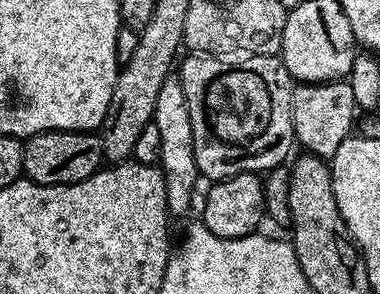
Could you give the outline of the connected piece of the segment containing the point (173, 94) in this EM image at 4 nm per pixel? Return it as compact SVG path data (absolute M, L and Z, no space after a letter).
M169 78L158 90L158 102L154 102L152 123L158 126L162 137L162 154L159 169L166 182L166 202L173 217L180 216L192 204L192 191L196 188L198 173L194 162L194 130L190 126L190 106L186 106L186 90L179 79Z

